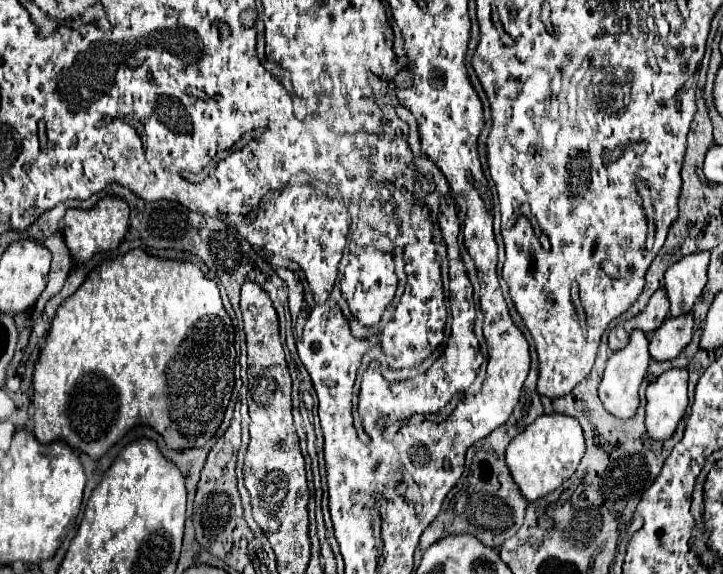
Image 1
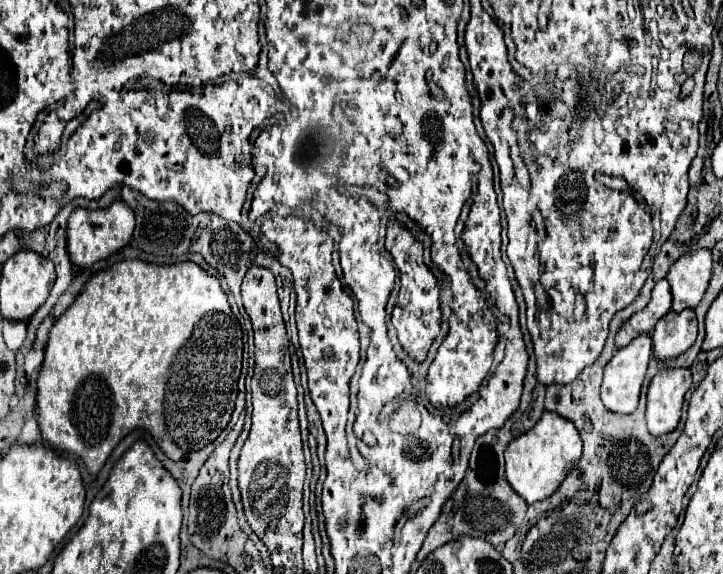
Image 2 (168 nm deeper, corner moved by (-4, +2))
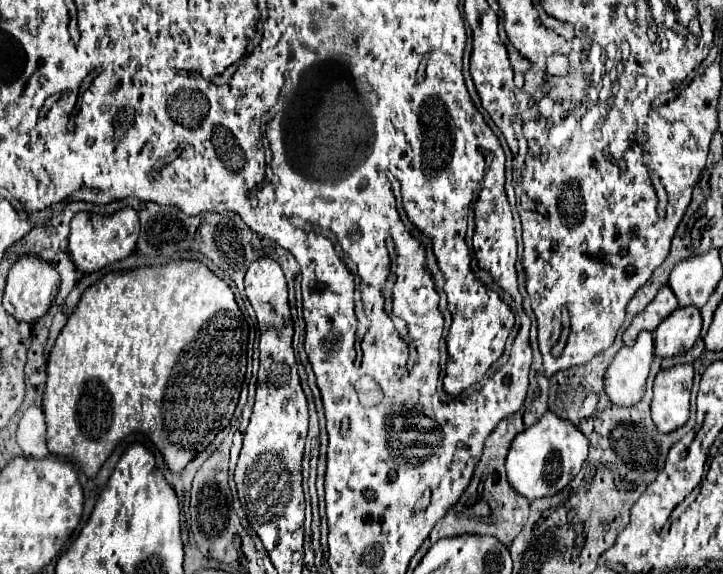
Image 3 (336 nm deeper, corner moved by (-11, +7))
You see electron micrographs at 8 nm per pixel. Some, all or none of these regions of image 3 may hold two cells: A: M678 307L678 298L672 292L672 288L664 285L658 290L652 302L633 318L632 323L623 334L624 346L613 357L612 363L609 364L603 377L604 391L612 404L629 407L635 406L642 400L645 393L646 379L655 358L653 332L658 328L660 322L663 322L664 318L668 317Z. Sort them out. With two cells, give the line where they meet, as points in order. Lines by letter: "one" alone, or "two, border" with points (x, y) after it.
A: two, border (652, 333), (643, 330), (631, 345), (624, 345)

